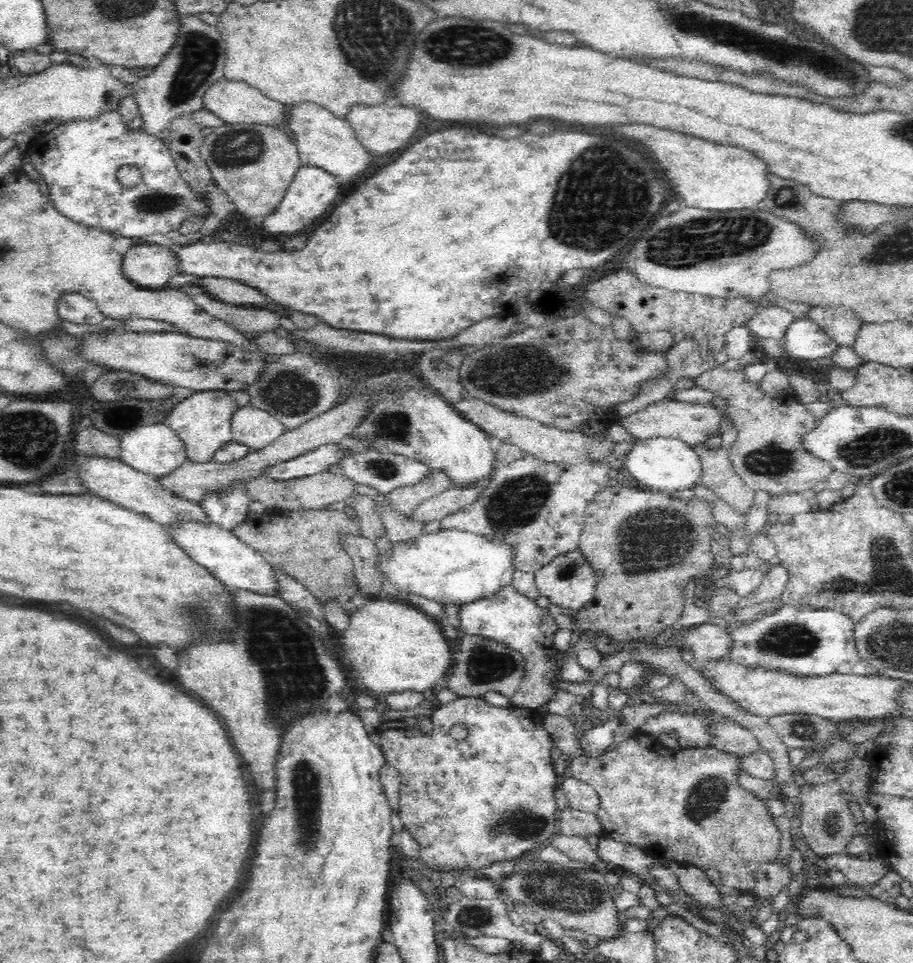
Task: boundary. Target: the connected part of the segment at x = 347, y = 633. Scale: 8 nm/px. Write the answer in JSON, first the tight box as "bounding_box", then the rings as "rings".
{"bounding_box":[339,599,452,698],"rings":[[[372,599],[350,615],[348,630],[342,631],[339,638],[344,648],[344,664],[352,669],[351,673],[362,674],[368,692],[378,698],[387,694],[426,690],[434,690],[434,685],[445,677],[452,663],[452,646],[450,639],[443,633],[442,624],[435,617],[424,611],[409,607],[406,604]]]}

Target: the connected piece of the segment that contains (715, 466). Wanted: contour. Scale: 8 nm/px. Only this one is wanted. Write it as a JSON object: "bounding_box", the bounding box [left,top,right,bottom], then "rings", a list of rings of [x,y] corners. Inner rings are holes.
{"bounding_box":[692,443,755,515],"rings":[[[708,443],[692,445],[699,453],[703,466],[703,483],[736,512],[746,515],[755,501],[755,490],[738,476],[726,448],[712,451]]]}

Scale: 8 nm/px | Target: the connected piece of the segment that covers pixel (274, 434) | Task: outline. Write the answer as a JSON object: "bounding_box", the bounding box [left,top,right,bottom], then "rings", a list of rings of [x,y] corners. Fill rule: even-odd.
{"bounding_box":[231,407,288,451],"rings":[[[240,407],[232,417],[231,431],[233,441],[257,451],[272,444],[288,428],[283,422],[265,410],[252,407]]]}

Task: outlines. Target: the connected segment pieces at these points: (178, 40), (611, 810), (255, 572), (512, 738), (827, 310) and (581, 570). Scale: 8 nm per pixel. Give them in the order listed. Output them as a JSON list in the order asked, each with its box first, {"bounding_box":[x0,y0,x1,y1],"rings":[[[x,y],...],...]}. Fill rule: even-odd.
[{"bounding_box":[130,15,226,136],"rings":[[[179,15],[179,27],[170,50],[148,76],[130,84],[143,122],[141,130],[157,136],[179,114],[202,110],[204,93],[223,77],[226,57],[226,39],[217,25],[207,24],[198,15]]]},{"bounding_box":[567,733,780,897],"rings":[[[636,733],[633,737],[628,737],[620,741],[612,750],[609,750],[605,755],[598,758],[588,757],[586,755],[570,758],[568,763],[567,773],[574,778],[587,782],[594,791],[596,791],[597,798],[600,799],[600,806],[597,807],[595,815],[601,824],[601,832],[604,837],[608,837],[618,842],[626,844],[633,844],[642,847],[650,858],[666,858],[666,860],[673,860],[686,867],[701,867],[702,869],[716,868],[718,869],[722,884],[735,888],[737,893],[741,895],[750,895],[754,897],[755,888],[758,886],[758,877],[756,872],[764,865],[772,864],[779,858],[780,852],[780,829],[778,829],[776,822],[770,815],[768,806],[762,802],[762,799],[756,797],[752,792],[745,790],[740,785],[740,774],[743,773],[743,766],[740,765],[740,756],[725,753],[712,747],[704,748],[688,748],[682,745],[679,750],[670,750],[659,742],[659,739],[641,733]]]},{"bounding_box":[167,522,280,596],"rings":[[[188,522],[182,526],[176,524],[167,530],[192,559],[205,566],[227,587],[250,591],[260,596],[280,595],[280,581],[273,565],[260,551],[244,544],[232,531],[223,529],[214,522]]]},{"bounding_box":[374,697,559,875],"rings":[[[459,697],[454,702],[438,705],[436,712],[430,718],[434,722],[432,734],[421,732],[419,724],[408,725],[406,721],[402,720],[382,721],[382,724],[374,733],[374,737],[385,756],[386,764],[393,766],[400,773],[400,810],[398,812],[402,824],[404,824],[403,828],[408,830],[412,838],[420,844],[419,862],[434,871],[446,870],[448,872],[448,870],[458,870],[466,875],[476,875],[480,870],[492,866],[494,862],[512,862],[512,860],[516,860],[524,854],[531,856],[532,852],[539,848],[542,842],[546,842],[548,838],[551,838],[554,824],[558,820],[559,811],[554,796],[554,792],[557,789],[558,775],[554,772],[554,760],[551,757],[553,741],[550,734],[542,728],[544,719],[538,707],[531,709],[510,704],[505,708],[499,708],[486,702],[482,697]],[[457,724],[462,724],[468,731],[468,736],[464,740],[458,741],[450,736],[450,730]]]},{"bounding_box":[806,306,866,346],"rings":[[[812,306],[806,319],[818,322],[840,343],[840,346],[852,346],[858,338],[860,328],[866,324],[858,312],[846,307]]]},{"bounding_box":[534,549,596,614],"rings":[[[578,549],[553,558],[552,562],[541,566],[534,573],[534,578],[539,594],[548,598],[550,604],[561,606],[569,614],[593,599],[596,577]]]}]

